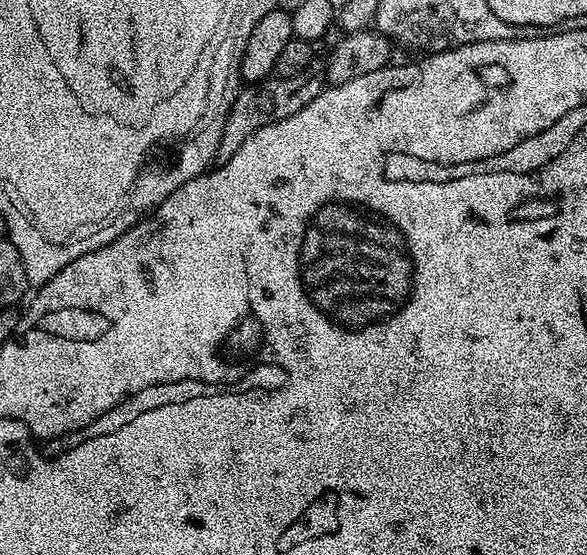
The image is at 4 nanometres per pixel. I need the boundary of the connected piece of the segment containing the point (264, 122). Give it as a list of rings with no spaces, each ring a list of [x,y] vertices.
[[[309,70],[294,78],[269,78],[251,86],[241,87],[226,116],[215,163],[224,164],[230,158],[234,158],[235,152],[242,147],[242,142],[246,142],[246,138],[250,138],[254,130],[262,130],[262,126],[270,126],[270,122],[282,122],[282,118],[290,118],[290,114],[298,114],[302,106],[314,102],[314,98],[318,98],[318,94],[326,84],[323,75],[315,76],[314,73],[315,71]]]

